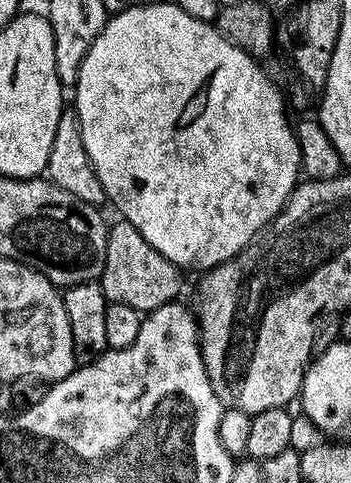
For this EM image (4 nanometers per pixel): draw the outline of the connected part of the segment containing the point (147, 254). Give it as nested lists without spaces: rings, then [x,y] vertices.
[[[125,221],[120,225],[112,225],[108,228],[106,236],[108,237],[108,253],[104,257],[104,273],[100,282],[107,303],[128,305],[131,309],[149,313],[160,309],[160,305],[175,302],[181,296],[178,294],[182,291],[183,272],[172,261],[168,261],[168,257],[164,257],[159,251],[152,249],[152,245],[148,245],[148,241],[144,241],[144,237],[140,233],[140,229],[136,229],[136,225]]]

